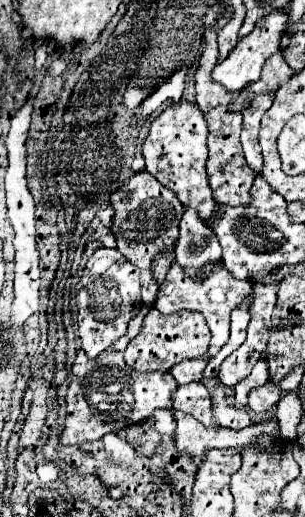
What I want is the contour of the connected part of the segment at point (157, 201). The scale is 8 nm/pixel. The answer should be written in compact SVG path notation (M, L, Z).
M139 171L133 173L115 193L111 193L111 205L115 209L113 223L111 223L111 233L117 241L117 249L141 271L141 285L143 285L143 303L151 305L155 301L159 283L155 283L155 275L151 275L151 261L163 251L173 249L177 237L179 237L179 221L183 215L183 205L151 173Z

